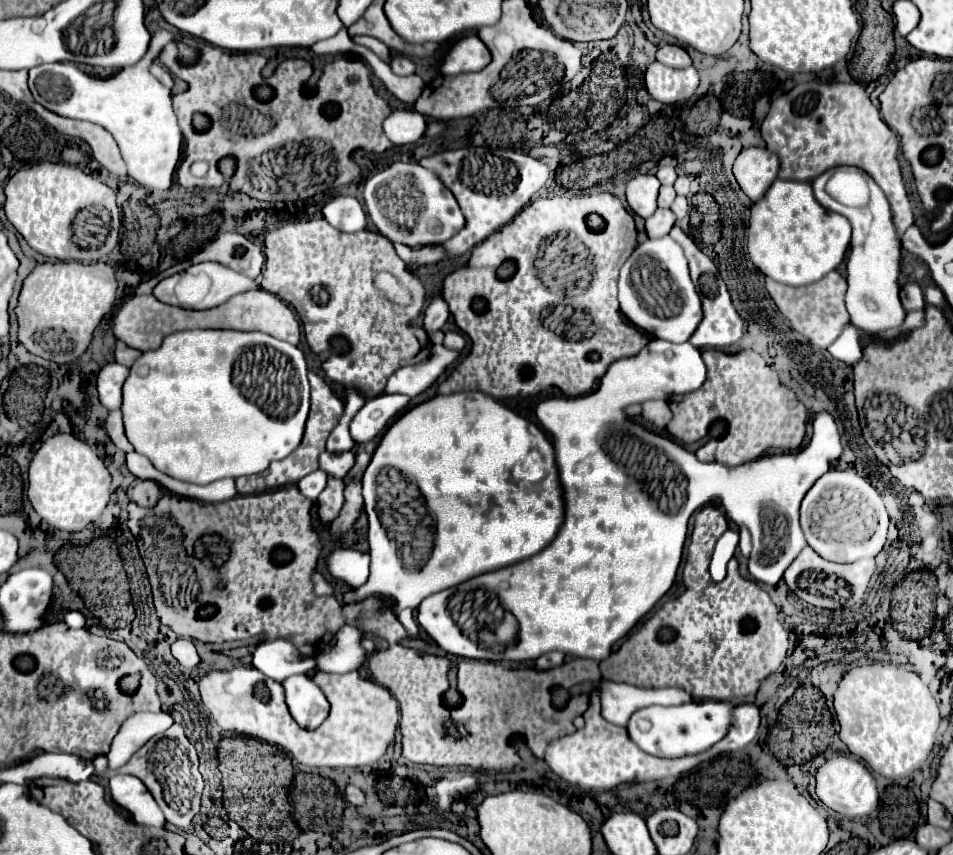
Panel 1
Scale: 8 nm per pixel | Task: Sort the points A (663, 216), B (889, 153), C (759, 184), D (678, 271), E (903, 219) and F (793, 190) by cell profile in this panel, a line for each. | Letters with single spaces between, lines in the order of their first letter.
A
B E
C
D
F

